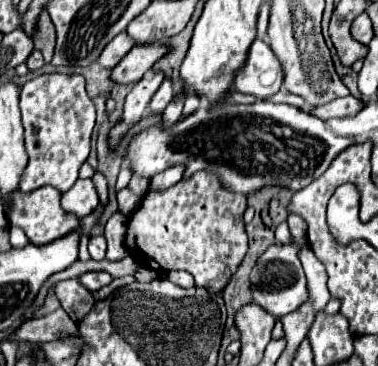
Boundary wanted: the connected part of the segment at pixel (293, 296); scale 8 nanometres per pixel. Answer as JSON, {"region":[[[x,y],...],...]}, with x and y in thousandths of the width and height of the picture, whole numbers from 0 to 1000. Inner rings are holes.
{"region":[[[770,585],[765,590],[765,628],[770,628],[770,661],[765,667],[722,667],[722,672],[712,672],[685,699],[680,721],[669,727],[669,738],[659,749],[669,825],[685,831],[712,858],[722,858],[728,869],[786,847],[791,831],[802,831],[812,820],[807,749],[802,749],[796,710],[791,710],[791,689],[812,667],[812,617],[807,617],[802,596]]]}

